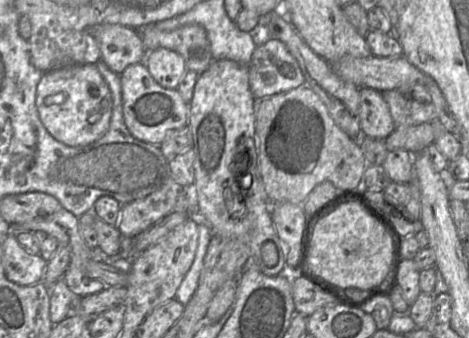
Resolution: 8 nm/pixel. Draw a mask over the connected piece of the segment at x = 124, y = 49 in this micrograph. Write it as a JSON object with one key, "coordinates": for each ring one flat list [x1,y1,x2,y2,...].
{"coordinates":[[102,23,89,28,100,51,101,60,120,75,129,65,144,62,146,50,137,29,120,24]]}

